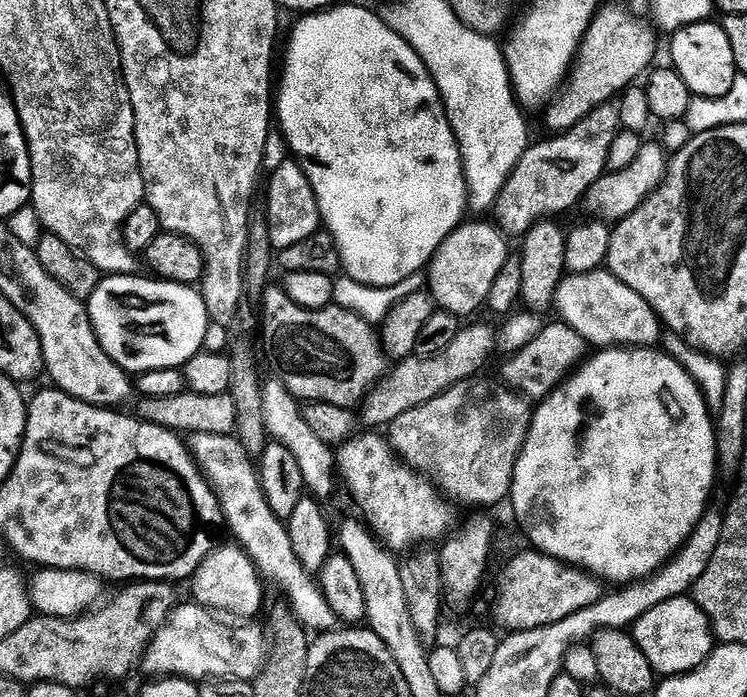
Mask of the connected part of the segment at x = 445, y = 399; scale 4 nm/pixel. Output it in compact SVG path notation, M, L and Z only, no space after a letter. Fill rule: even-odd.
M509 390L504 396L498 394L498 400L486 406L484 416L480 416L480 426L472 430L470 420L468 426L454 422L454 414L442 408L450 406L450 402L450 394L443 392L438 394L438 398L430 398L430 402L397 416L390 425L392 449L412 468L427 470L429 473L437 472L441 480L439 483L449 497L457 496L458 499L468 504L477 504L480 508L492 508L503 500L505 503L512 490L516 459L524 449L534 410L526 410L529 403L527 399L518 402L518 399L510 398ZM464 448L468 448L470 452L464 452Z

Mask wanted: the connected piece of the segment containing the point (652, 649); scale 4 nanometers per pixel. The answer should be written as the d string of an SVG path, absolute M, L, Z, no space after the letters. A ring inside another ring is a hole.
M687 595L661 604L653 603L651 607L649 612L648 609L641 611L634 625L634 639L640 654L646 656L652 670L661 677L683 676L686 672L693 672L713 650L712 623L696 605L695 599Z

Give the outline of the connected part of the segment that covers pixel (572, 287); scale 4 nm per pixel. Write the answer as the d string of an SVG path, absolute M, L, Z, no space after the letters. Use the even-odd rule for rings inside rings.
M607 270L587 272L581 276L572 276L560 281L554 301L555 311L560 311L559 319L569 324L575 332L582 334L582 338L589 345L600 350L607 350L617 346L627 346L632 350L648 350L659 345L662 340L662 321L646 301L637 292L627 286Z

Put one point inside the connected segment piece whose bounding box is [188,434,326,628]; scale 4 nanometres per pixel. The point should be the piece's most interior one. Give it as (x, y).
(262, 535)

